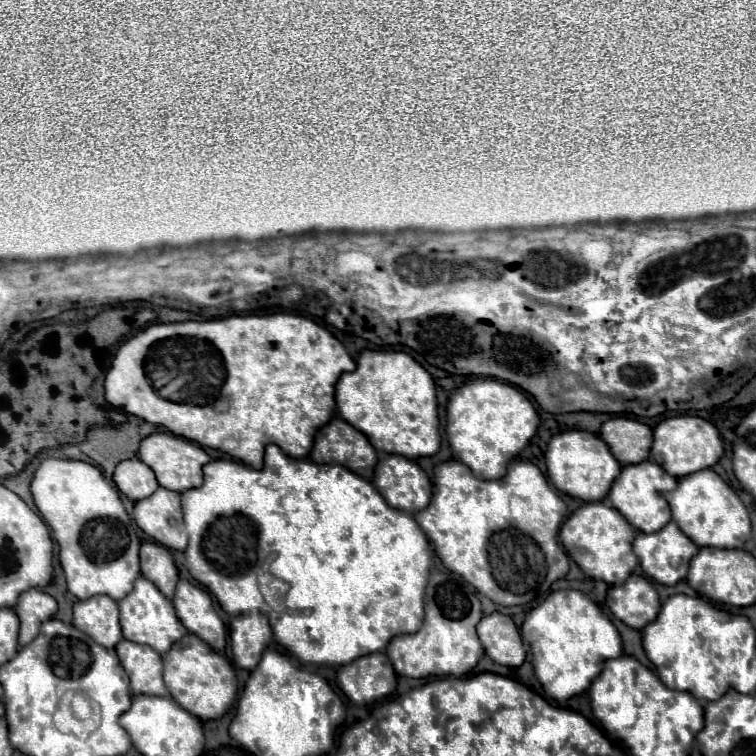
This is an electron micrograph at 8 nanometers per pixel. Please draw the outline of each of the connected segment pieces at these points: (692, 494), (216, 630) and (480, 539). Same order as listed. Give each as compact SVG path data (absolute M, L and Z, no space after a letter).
M703 469L699 473L681 477L677 489L663 493L663 497L671 507L675 523L699 547L741 549L751 535L751 521L743 501L713 469Z
M181 579L173 597L173 605L181 623L209 643L217 653L225 651L225 625L213 609L209 593L187 579Z
M449 459L433 469L433 477L435 477L433 499L427 505L427 509L415 513L413 517L433 543L441 563L449 571L461 575L481 595L505 607L527 605L531 601L547 597L551 583L567 575L569 557L557 541L567 505L563 503L555 487L539 471L539 467L535 467L531 461L513 459L509 463L505 477L497 481L485 481L477 479L471 473L471 469L467 469L467 465L463 465L461 461Z

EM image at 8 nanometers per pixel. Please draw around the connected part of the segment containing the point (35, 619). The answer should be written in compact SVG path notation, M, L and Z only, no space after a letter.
M29 589L27 593L21 593L15 605L15 613L21 621L19 645L31 643L39 633L39 625L51 619L55 611L57 611L57 601L49 593L41 589Z

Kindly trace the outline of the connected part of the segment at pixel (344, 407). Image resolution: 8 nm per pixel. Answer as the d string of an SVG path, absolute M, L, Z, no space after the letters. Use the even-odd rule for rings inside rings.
M365 349L357 357L357 369L343 373L335 385L335 403L339 415L369 437L371 445L385 453L403 455L407 459L431 457L439 451L439 417L433 377L405 351L373 351Z

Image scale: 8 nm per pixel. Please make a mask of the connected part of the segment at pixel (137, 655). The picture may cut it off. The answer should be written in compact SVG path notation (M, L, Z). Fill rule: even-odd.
M123 639L119 641L115 651L121 661L121 667L131 681L131 693L161 697L169 695L163 683L163 661L155 649Z

